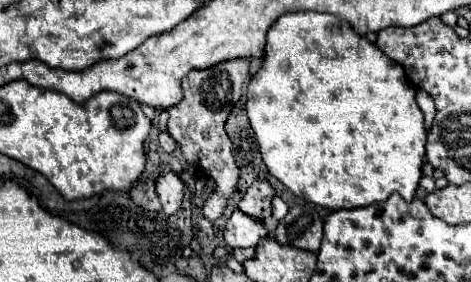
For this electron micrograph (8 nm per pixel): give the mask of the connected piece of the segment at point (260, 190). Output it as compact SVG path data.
M255 180L247 188L247 192L241 198L241 202L237 204L237 208L255 220L265 220L267 216L271 216L271 198L273 196L275 196L275 192L267 180Z

